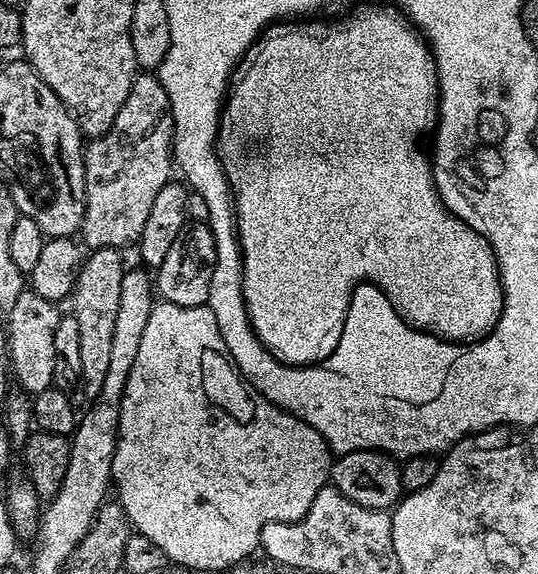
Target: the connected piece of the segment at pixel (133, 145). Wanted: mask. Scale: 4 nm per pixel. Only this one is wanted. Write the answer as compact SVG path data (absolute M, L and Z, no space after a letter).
M142 73L137 76L124 101L120 105L120 113L116 113L116 121L103 135L91 138L85 148L86 156L86 212L82 218L80 239L87 248L116 247L137 244L140 233L144 229L144 221L148 221L148 213L152 209L152 201L156 201L156 193L171 182L172 148L174 145L174 122L172 109L168 101L168 93L164 85L154 73Z

